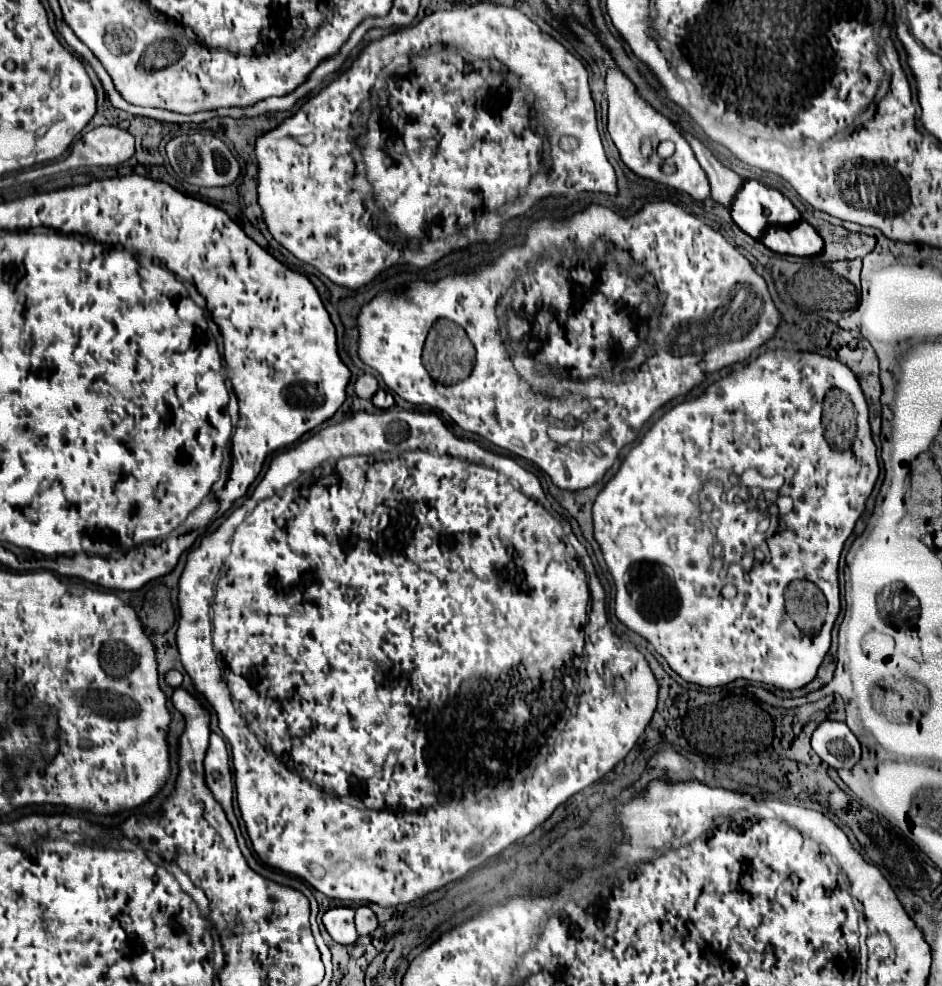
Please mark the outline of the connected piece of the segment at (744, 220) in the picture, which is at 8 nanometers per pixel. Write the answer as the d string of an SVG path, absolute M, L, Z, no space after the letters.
M746 181L732 205L732 219L746 235L760 239L768 227L796 225L802 217L780 191L760 181Z

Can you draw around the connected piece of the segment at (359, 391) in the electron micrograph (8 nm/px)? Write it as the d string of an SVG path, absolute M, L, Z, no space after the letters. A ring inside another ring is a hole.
M362 375L356 385L354 385L354 391L358 397L362 399L372 399L372 395L378 391L378 381L374 375Z

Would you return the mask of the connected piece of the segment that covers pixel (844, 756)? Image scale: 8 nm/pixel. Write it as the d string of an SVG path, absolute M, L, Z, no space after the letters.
M824 721L812 735L812 749L834 769L852 769L860 761L860 743L846 723Z

